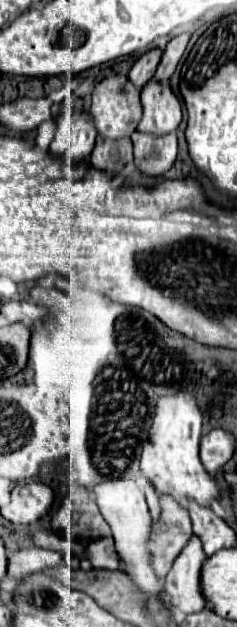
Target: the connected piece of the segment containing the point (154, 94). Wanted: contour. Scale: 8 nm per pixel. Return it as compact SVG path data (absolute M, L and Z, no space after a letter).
M151 79L141 89L143 119L139 129L145 133L169 133L181 123L181 103L173 93L169 83L159 83Z

